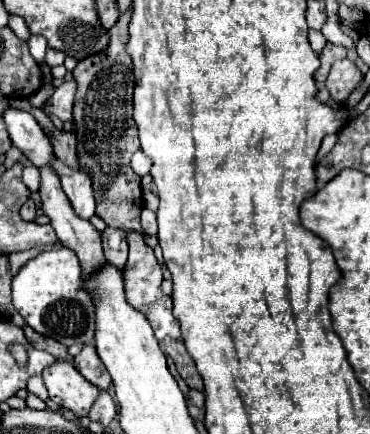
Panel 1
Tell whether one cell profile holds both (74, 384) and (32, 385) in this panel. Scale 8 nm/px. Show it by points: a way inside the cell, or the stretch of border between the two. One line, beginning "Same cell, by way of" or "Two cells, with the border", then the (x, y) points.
Two cells, with the border (42, 375), (50, 399)

